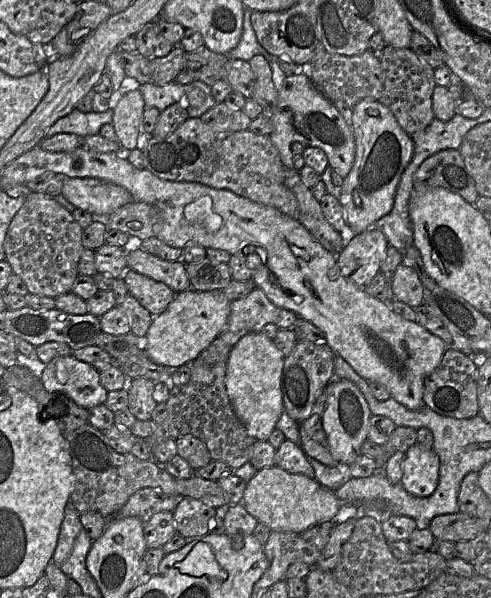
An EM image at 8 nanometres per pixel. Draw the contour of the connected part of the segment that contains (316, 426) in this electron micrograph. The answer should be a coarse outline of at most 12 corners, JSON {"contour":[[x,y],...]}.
{"contour":[[326,388],[299,423],[306,456],[329,467],[333,459],[323,429]]}

